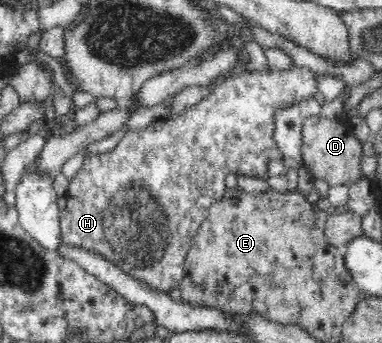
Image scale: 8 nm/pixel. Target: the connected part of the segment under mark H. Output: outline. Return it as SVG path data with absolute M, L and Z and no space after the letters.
M292 66L289 70L252 70L249 72L245 68L238 67L231 73L217 81L215 88L212 89L200 102L193 104L190 108L186 107L183 111L171 115L168 118L156 119L146 124L144 130L128 131L124 138L118 142L118 146L110 153L94 154L87 157L82 162L82 167L74 174L74 178L69 182L69 188L65 195L66 207L60 211L60 227L62 227L63 245L67 248L81 248L89 250L92 254L101 256L108 264L115 266L120 272L132 276L136 281L144 282L157 290L170 293L172 290L181 288L184 280L183 262L191 245L195 242L195 236L198 232L201 222L207 215L210 205L220 202L225 193L224 180L235 174L237 176L264 176L266 172L265 162L268 159L278 157L283 159L272 134L273 112L280 107L288 106L302 97L316 96L317 88L314 83L314 72L307 70L305 67Z

